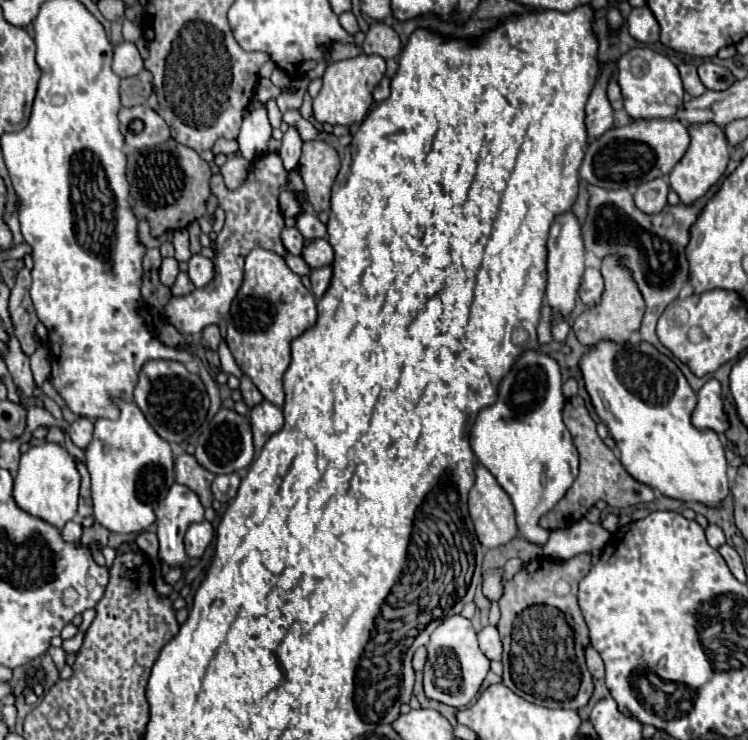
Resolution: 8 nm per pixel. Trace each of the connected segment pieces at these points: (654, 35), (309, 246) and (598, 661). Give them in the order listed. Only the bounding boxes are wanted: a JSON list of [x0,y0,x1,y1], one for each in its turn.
[[628,6,660,44],[302,240,334,268],[586,646,604,678]]

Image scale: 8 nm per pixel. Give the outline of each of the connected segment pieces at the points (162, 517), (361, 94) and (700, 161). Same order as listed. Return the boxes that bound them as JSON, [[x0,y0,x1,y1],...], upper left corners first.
[[156,484,204,568],[314,54,386,126],[668,122,728,206]]

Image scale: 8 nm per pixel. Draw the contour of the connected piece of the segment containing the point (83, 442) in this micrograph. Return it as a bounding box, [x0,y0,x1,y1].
[68,418,94,450]

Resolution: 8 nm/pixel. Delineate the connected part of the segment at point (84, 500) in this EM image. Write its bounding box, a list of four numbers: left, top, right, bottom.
[76,462,92,518]

